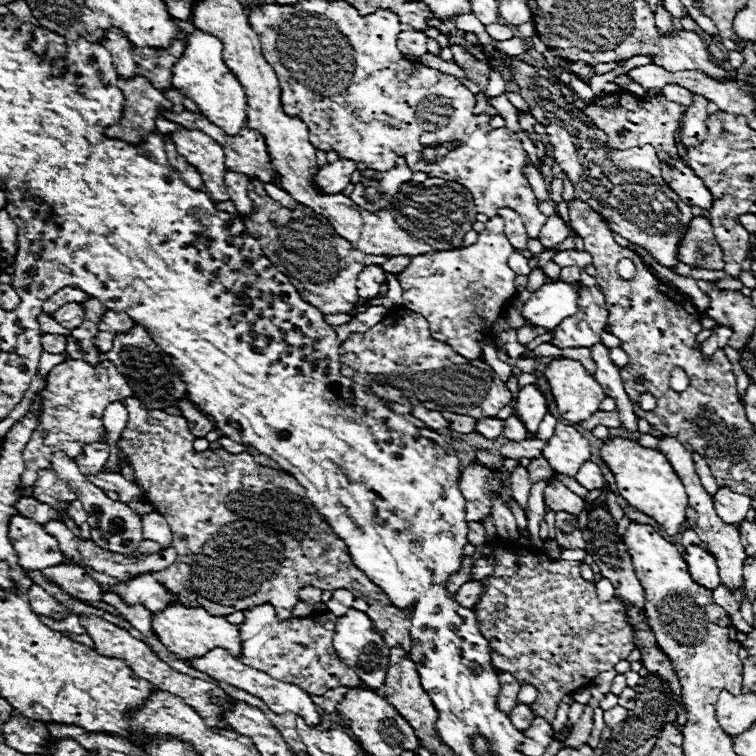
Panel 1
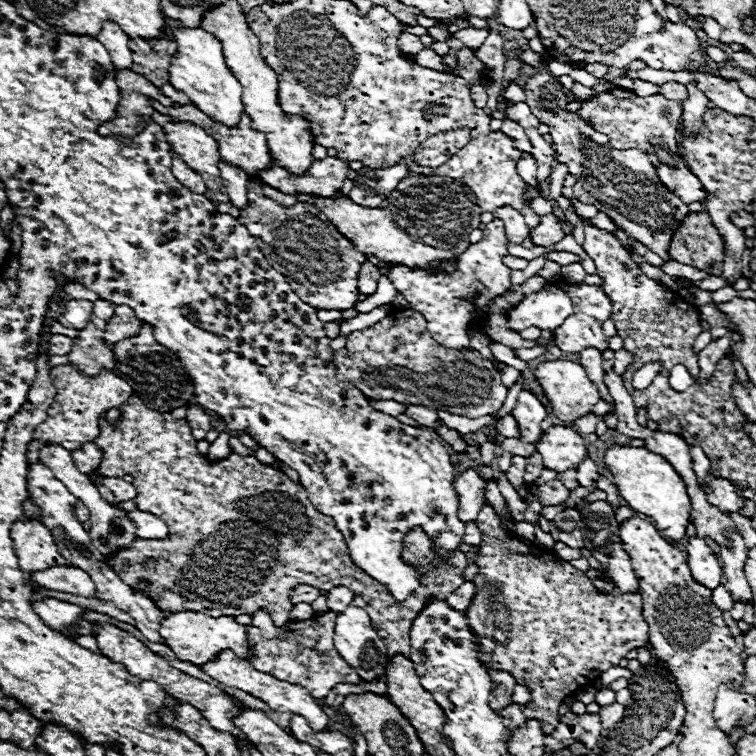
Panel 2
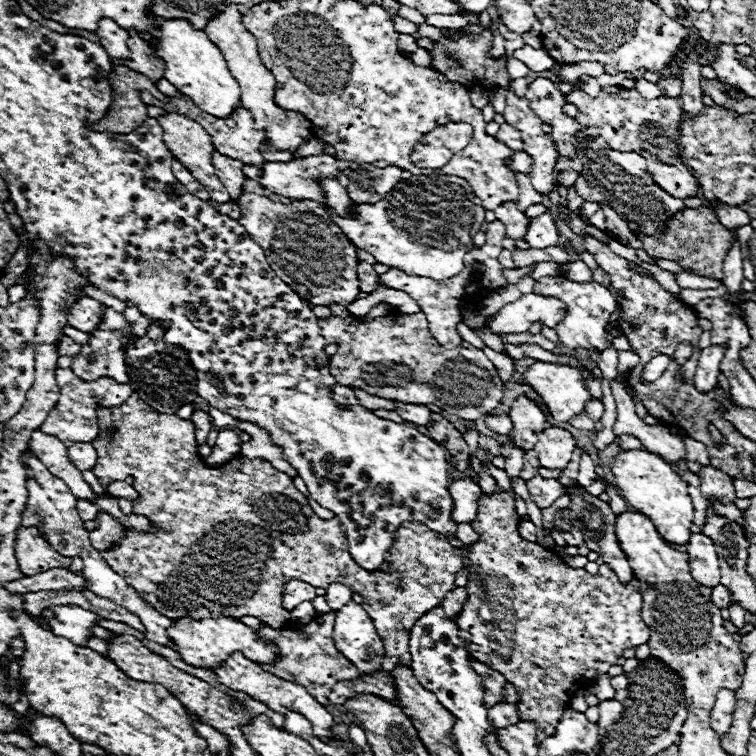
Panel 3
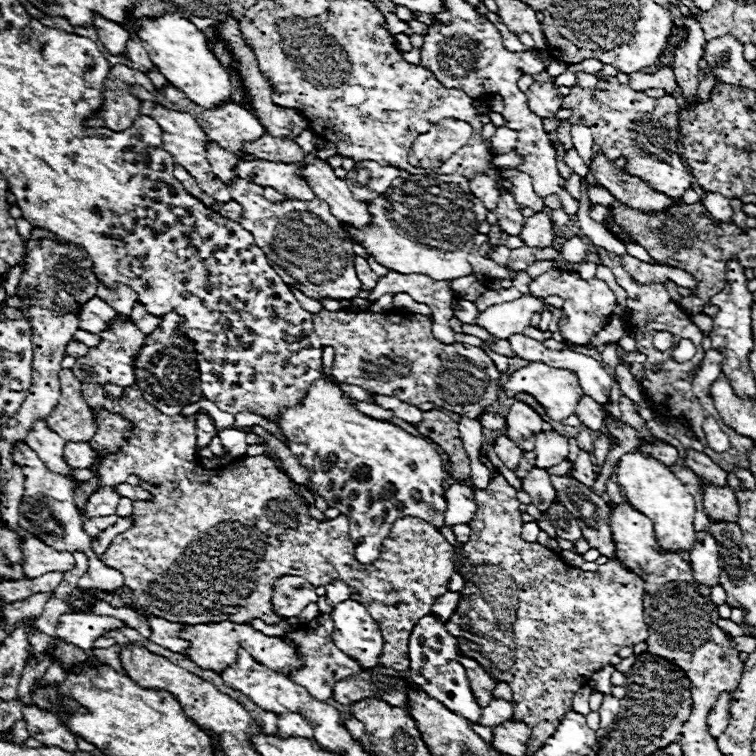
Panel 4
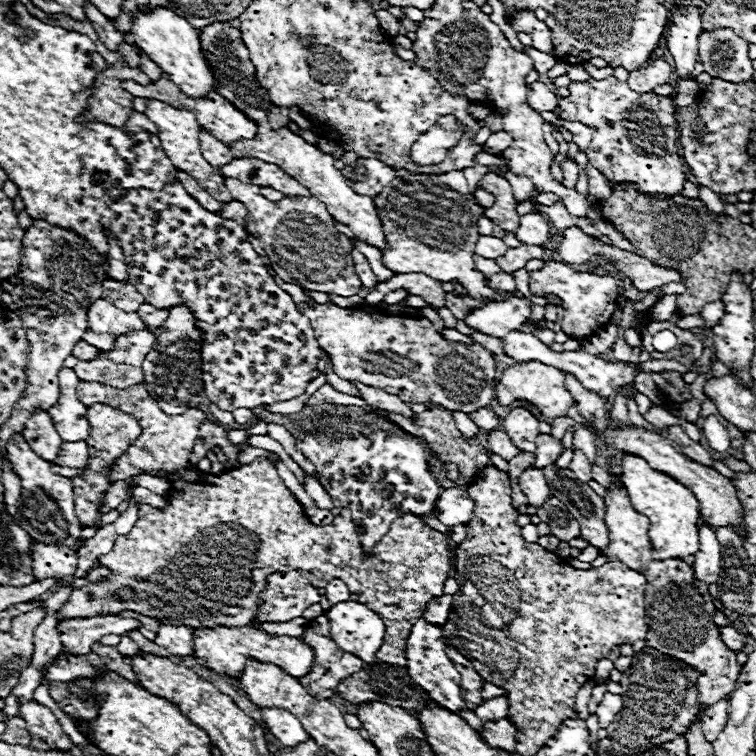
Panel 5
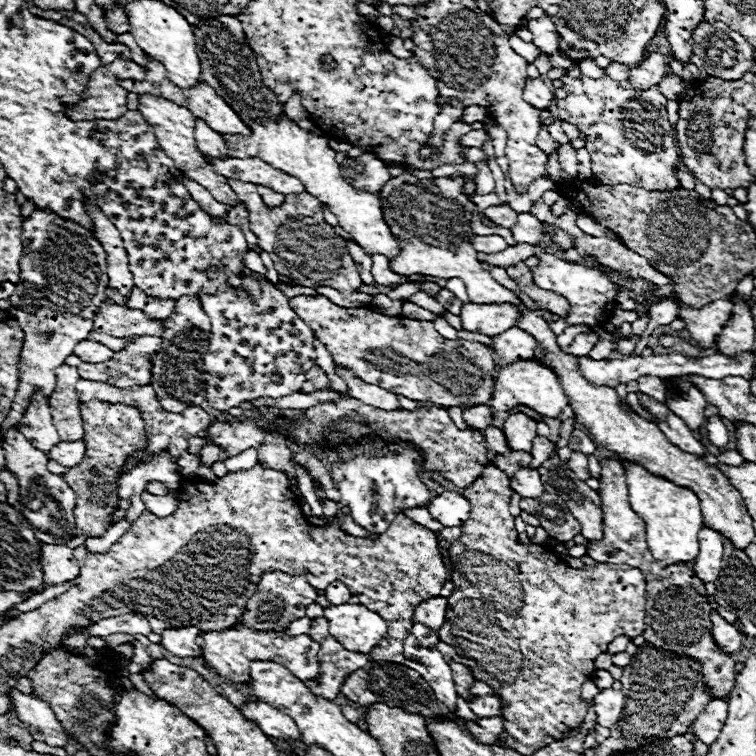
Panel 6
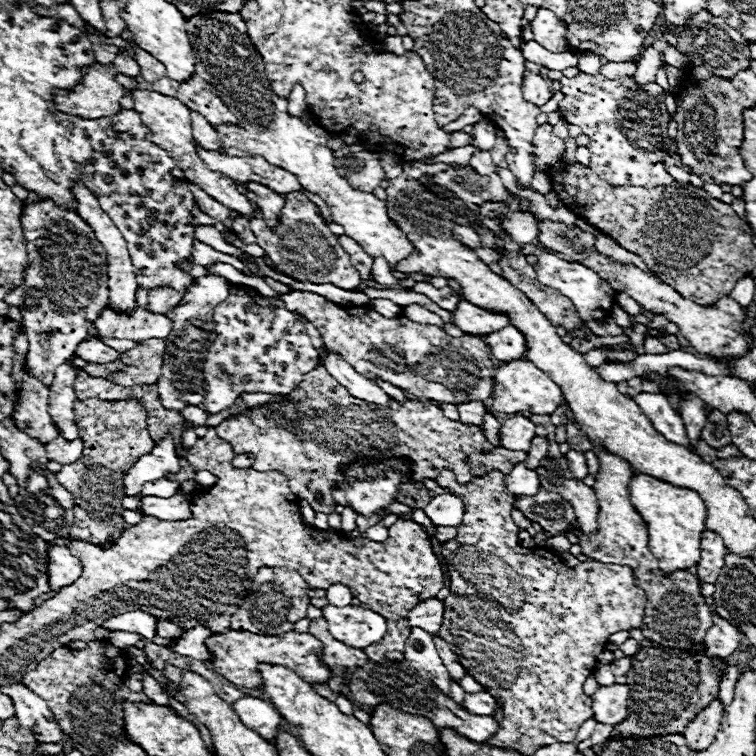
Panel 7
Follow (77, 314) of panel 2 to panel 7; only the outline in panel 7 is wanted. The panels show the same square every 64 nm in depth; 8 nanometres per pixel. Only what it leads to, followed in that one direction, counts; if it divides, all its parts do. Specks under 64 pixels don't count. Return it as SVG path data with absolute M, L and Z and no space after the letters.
M104 308L100 318L96 318L96 328L108 338L140 342L144 338L168 338L172 332L172 320L166 314L152 314L148 308L140 308L130 316Z

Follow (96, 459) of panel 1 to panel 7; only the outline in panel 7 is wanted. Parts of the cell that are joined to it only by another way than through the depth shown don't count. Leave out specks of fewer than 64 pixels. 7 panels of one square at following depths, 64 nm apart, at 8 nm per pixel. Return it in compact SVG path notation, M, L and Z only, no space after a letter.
M58 434L58 438L54 438L52 442L46 444L46 456L48 460L56 460L60 464L70 464L76 462L82 456L82 440L66 440L62 434Z

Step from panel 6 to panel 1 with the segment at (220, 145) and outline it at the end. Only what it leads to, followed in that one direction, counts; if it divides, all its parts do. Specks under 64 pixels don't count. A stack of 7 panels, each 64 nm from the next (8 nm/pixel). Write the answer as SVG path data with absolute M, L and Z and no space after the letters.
M232 170L224 172L224 182L226 182L226 190L230 194L230 200L234 202L236 210L242 216L248 216L252 212L252 200L248 198L248 184L250 178L244 174L236 174Z

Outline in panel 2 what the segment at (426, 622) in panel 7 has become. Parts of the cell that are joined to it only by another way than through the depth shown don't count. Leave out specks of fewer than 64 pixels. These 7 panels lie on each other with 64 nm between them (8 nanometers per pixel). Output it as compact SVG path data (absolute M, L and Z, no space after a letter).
M464 582L464 586L460 586L460 590L454 590L446 602L454 608L454 610L466 610L470 606L474 598L474 584L472 582Z

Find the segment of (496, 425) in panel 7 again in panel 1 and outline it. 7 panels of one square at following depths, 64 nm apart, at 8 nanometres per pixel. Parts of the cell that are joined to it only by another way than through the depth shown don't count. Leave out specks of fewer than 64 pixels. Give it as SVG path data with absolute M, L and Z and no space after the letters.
M520 464L514 472L508 474L508 486L510 486L510 490L512 490L514 500L516 500L522 508L526 508L526 504L528 504L528 492L530 492L532 482L528 480L528 472L526 472L526 468L524 468L522 464Z

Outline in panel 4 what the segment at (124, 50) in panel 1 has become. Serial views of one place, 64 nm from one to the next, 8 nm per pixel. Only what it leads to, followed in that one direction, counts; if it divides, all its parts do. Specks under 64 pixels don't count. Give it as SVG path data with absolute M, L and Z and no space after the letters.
M94 14L94 26L100 42L110 54L124 54L124 46L130 40L128 30L124 30L116 22L108 22L106 18L100 18L100 14Z

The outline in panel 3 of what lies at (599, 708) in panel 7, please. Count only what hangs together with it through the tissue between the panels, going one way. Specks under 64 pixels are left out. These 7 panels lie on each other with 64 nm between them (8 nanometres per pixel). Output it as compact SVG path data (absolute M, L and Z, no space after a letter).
M604 700L604 702L600 702L598 708L600 708L600 722L598 722L600 728L614 724L618 720L618 716L622 714L622 704L618 700Z

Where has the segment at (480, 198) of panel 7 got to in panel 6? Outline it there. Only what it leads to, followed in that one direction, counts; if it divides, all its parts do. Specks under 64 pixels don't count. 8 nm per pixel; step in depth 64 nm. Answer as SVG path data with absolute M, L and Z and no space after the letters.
M454 172L454 174L450 174L452 178L462 178L464 180L464 186L462 186L462 192L470 198L474 192L476 192L476 180L474 178L470 178L470 176L466 176L466 174L462 174L462 172Z

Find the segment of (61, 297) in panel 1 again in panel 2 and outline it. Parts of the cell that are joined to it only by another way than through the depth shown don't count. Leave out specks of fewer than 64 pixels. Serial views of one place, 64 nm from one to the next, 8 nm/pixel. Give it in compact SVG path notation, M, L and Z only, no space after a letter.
M71 282L64 287L64 292L70 300L90 300L94 302L96 298L100 298L96 292L92 292L79 283Z

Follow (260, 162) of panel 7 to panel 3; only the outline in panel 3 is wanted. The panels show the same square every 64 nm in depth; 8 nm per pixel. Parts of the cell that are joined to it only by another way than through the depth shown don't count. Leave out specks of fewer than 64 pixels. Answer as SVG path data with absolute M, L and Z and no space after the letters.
M328 154L320 156L308 156L308 158L298 158L292 162L264 162L262 166L242 166L242 172L246 178L256 180L264 188L270 188L272 192L292 198L292 200L322 200L324 194L320 192L318 180L324 176L336 176L336 158Z

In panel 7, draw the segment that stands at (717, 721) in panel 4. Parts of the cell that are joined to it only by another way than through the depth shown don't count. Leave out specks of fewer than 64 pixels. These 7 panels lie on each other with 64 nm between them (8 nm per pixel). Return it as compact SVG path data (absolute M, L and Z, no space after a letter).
M720 700L718 702L712 702L708 708L704 708L696 716L696 720L692 720L686 726L684 738L686 738L688 748L694 750L694 752L706 750L714 742L714 738L716 738L716 732L718 732L718 726L720 726L722 716L724 716L724 712L722 712Z

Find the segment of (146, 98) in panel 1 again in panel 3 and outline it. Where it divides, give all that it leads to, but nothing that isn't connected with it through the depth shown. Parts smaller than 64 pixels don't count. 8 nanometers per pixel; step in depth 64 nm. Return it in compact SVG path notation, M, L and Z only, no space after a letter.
M114 66L110 74L112 90L114 90L114 100L108 112L104 114L102 120L92 124L92 130L100 132L114 132L114 134L128 134L136 126L140 126L148 114L146 114L146 104L140 100L138 92L140 90L150 90L150 94L158 100L166 100L162 92L154 86L150 78L146 78L140 72L134 72L126 66Z

